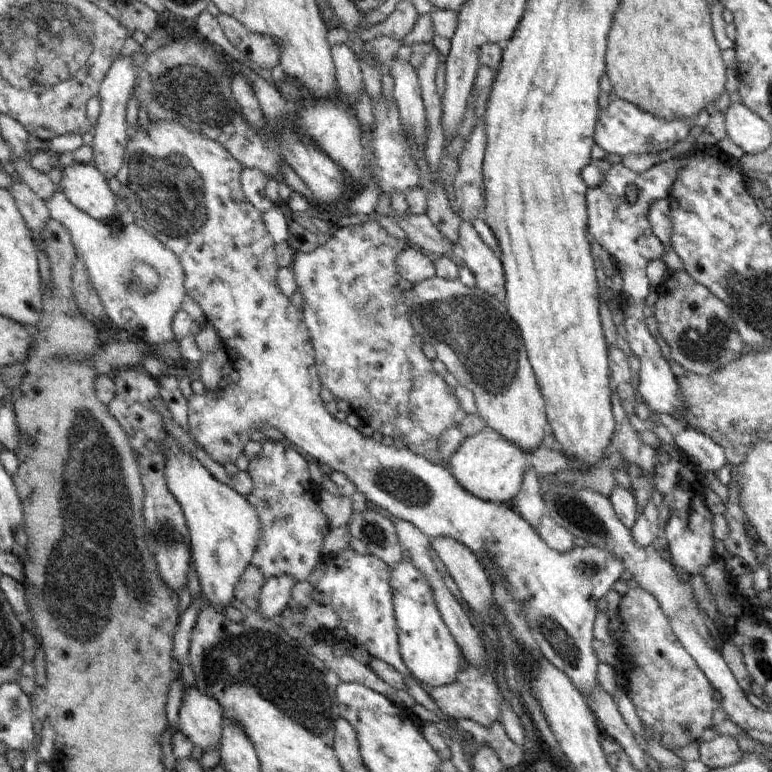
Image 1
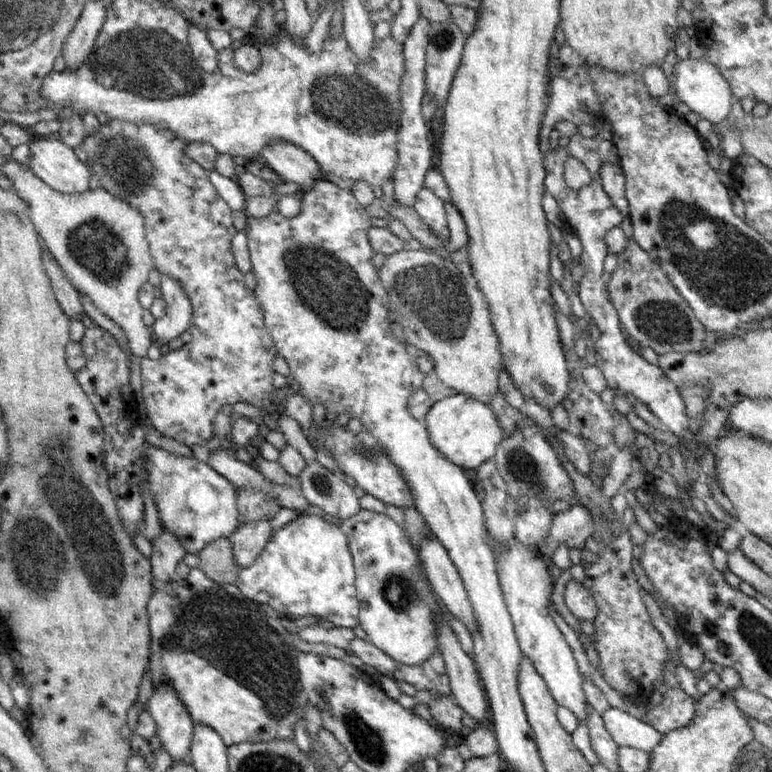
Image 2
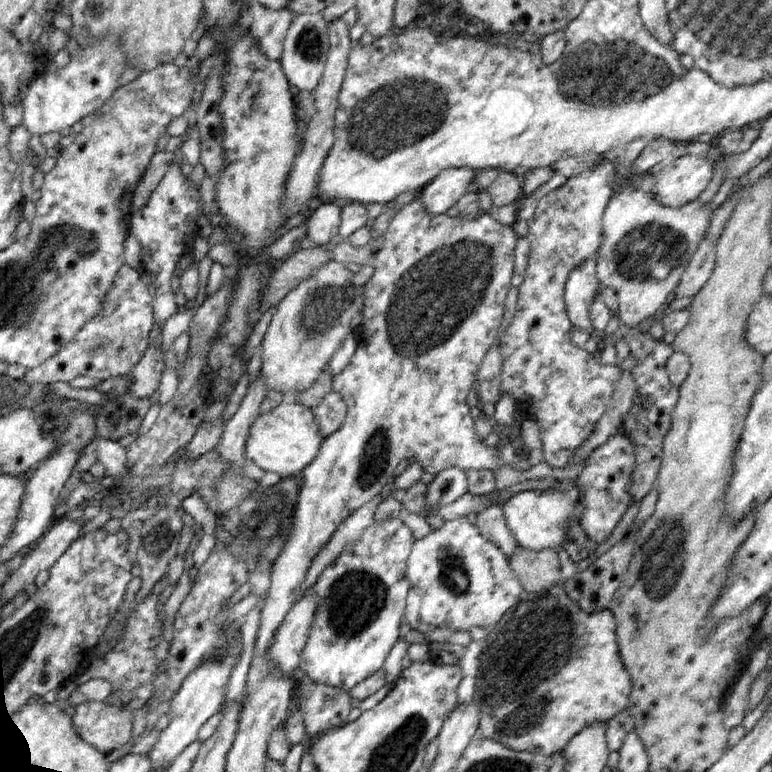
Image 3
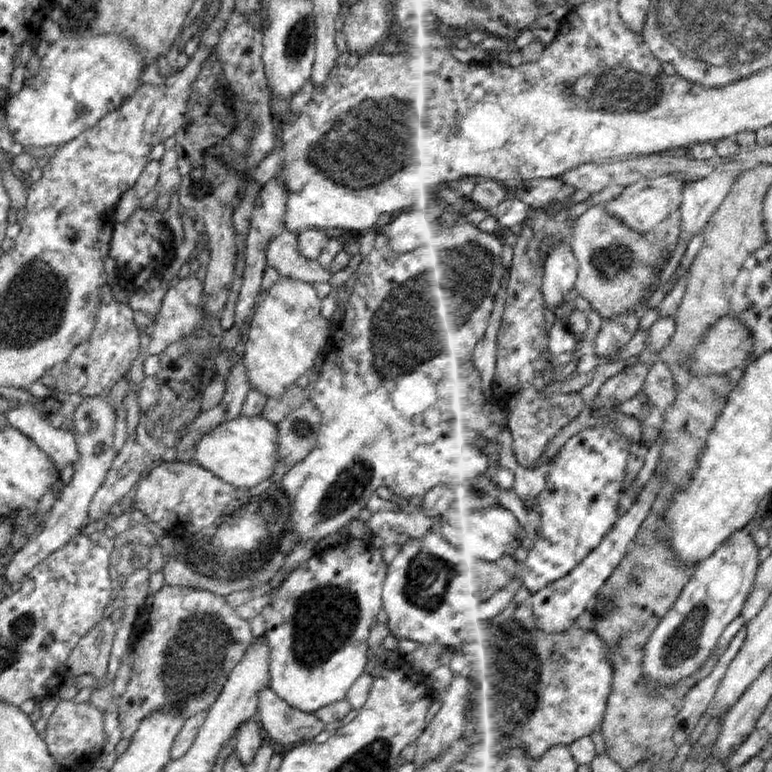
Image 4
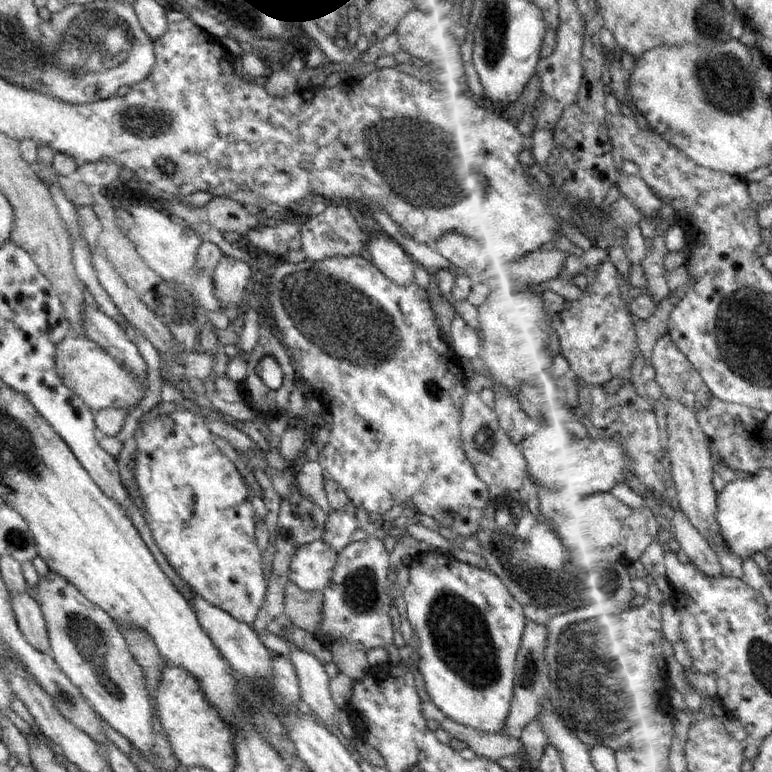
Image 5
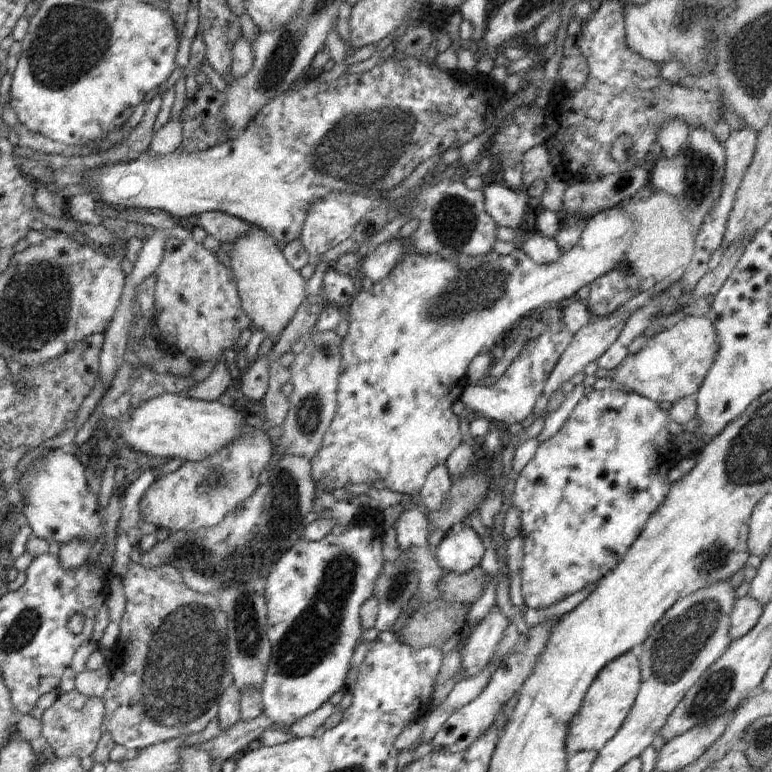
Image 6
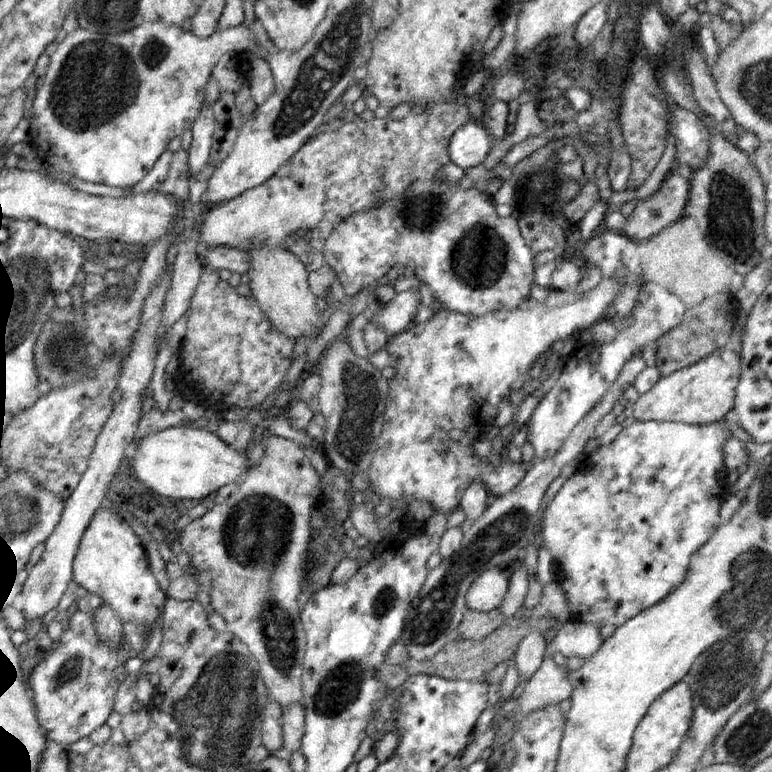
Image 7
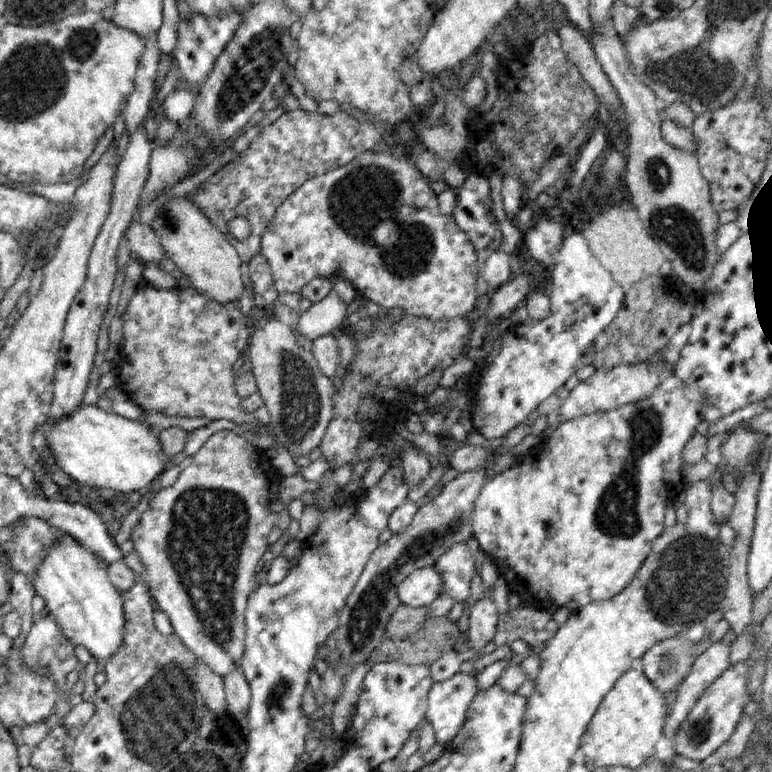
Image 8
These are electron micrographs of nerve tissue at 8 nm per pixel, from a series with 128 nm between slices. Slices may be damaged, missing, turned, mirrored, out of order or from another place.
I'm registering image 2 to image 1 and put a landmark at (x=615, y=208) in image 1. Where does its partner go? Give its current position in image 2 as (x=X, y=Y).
(x=575, y=178)

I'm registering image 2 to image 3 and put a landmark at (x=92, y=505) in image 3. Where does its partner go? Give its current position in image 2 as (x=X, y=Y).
(x=667, y=484)

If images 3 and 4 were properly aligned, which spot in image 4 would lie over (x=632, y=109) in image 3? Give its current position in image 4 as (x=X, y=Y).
(x=613, y=123)

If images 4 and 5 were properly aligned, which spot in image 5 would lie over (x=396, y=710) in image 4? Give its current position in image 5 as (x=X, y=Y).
(x=387, y=724)

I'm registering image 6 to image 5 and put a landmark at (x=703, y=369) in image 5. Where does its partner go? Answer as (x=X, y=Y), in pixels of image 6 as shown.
(x=86, y=336)

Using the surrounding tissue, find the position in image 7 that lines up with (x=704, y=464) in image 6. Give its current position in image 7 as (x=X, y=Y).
(x=741, y=489)

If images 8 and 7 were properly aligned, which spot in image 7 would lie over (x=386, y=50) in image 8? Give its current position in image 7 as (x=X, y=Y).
(x=451, y=60)

